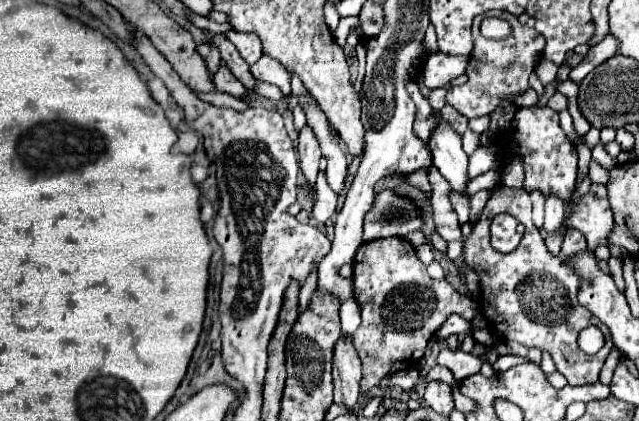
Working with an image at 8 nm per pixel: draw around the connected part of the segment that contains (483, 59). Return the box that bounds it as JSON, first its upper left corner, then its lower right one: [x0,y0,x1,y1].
[446,16,544,118]

